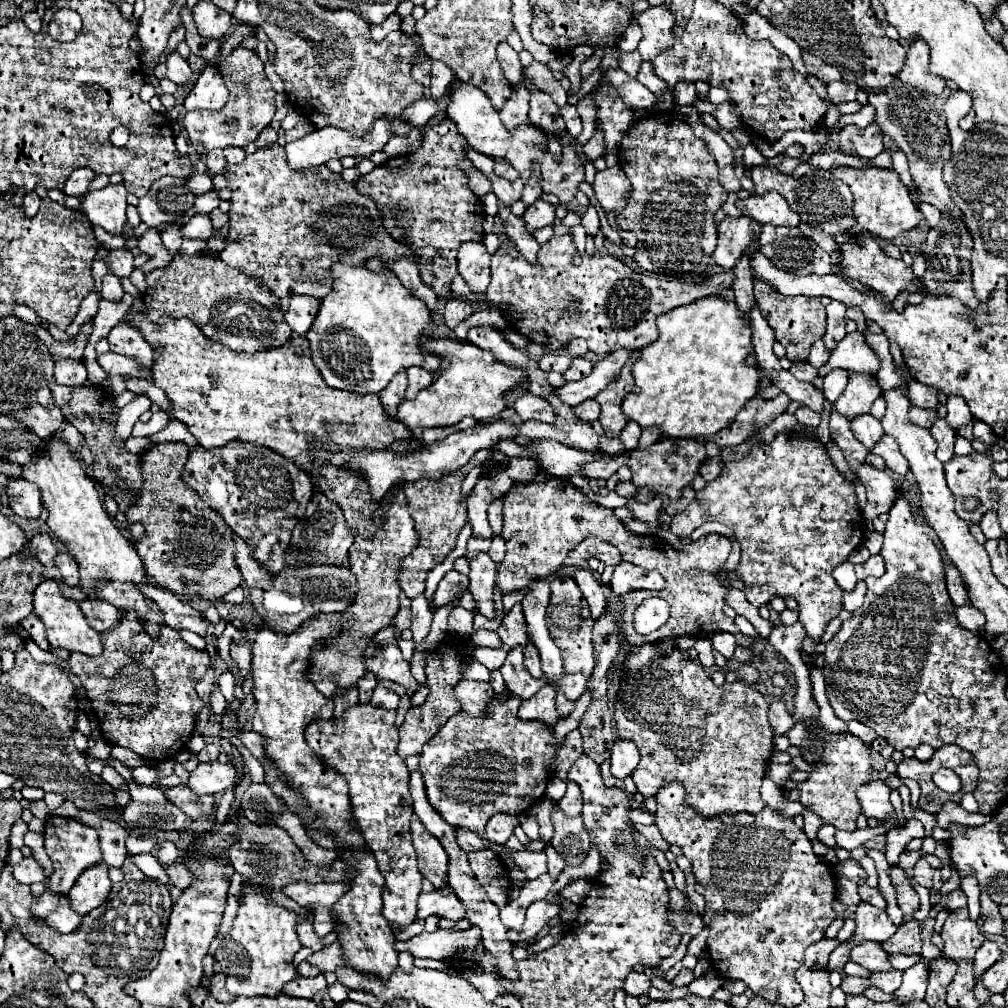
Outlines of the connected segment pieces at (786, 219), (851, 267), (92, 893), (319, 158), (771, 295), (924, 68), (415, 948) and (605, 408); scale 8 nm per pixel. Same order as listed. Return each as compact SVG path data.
M765 192L763 196L749 196L741 200L741 212L761 224L771 222L775 226L799 226L799 216L789 208L783 196L777 192Z
M861 232L855 240L847 240L841 244L841 266L849 278L863 282L865 286L869 286L875 292L881 292L881 296L887 296L885 304L893 302L899 292L929 294L927 288L923 286L923 282L913 274L913 270L909 266L905 268L903 260L895 260L895 258L889 258L887 254L883 254L883 250L877 246L877 242L871 236L867 236L867 232Z
M101 862L89 870L85 870L77 882L73 884L73 888L69 890L67 898L71 900L71 908L85 916L87 912L91 912L93 908L97 908L105 896L109 894L111 890L111 880L107 876L107 864Z
M385 118L377 120L373 124L373 130L365 138L353 138L345 130L339 130L339 128L313 130L311 134L303 136L301 140L295 140L295 142L289 142L287 144L287 164L289 164L289 168L305 170L305 168L311 168L311 166L321 166L321 164L325 164L331 158L343 158L343 156L361 156L361 158L367 158L373 152L381 150L391 136L393 134L391 134L389 122Z
M755 290L755 300L761 308L763 318L775 330L775 338L779 344L785 346L787 358L791 362L805 362L809 358L809 348L815 340L821 340L825 334L825 306L821 298L807 298L807 296L783 296L775 290Z
M917 38L913 42L913 48L909 48L905 66L897 78L907 86L919 88L935 96L945 90L945 78L929 72L929 46L921 38Z
M473 926L465 932L455 930L437 930L433 934L421 932L407 942L395 942L397 952L409 952L415 958L433 958L433 960L461 960L471 958L473 950L481 944L481 930Z
M621 370L619 380L611 382L605 388L605 392L599 392L599 396L595 398L601 406L599 422L603 424L607 438L619 438L621 430L627 424L627 416L621 412L621 402L629 392L637 392L633 384L633 376L629 370Z

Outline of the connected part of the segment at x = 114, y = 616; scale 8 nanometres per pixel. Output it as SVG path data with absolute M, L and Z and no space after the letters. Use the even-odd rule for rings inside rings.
M85 600L81 602L81 612L85 612L89 626L97 628L97 632L105 632L121 620L119 610L109 606L105 600Z

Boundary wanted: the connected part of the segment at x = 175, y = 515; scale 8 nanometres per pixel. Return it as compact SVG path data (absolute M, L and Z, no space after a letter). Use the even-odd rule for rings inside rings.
M183 442L155 444L141 456L143 490L137 504L129 508L127 520L145 526L145 538L135 542L149 578L183 600L217 600L241 586L241 572L235 564L235 544L231 530L217 512L205 506L197 492L187 488L181 478L189 448ZM149 560L149 564L145 564Z

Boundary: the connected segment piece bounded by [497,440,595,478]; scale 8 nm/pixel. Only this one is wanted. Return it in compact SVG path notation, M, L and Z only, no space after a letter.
M501 440L497 448L507 454L509 458L515 456L537 456L539 464L545 466L549 476L555 478L567 478L573 474L579 474L579 466L585 462L591 462L595 456L591 452L575 450L569 446L563 446L553 440L533 442L531 446L519 446L515 440Z

